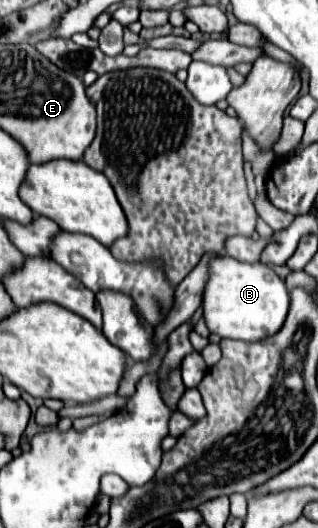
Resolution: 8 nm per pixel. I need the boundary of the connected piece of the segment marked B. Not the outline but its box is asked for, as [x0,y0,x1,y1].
[202,255,288,341]

